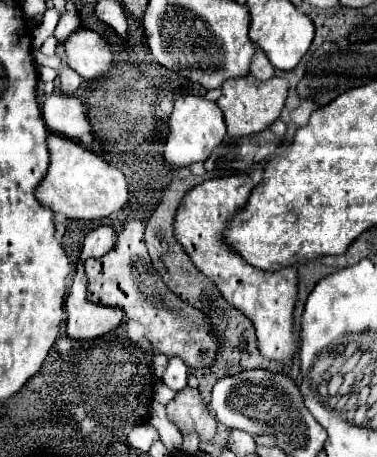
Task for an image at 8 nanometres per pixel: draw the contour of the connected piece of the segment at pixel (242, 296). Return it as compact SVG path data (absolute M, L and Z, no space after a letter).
M246 174L214 178L194 186L184 196L176 212L174 234L188 252L194 266L216 282L226 302L242 310L252 320L256 328L260 354L278 364L288 364L298 350L294 336L294 302L298 294L298 270L294 266L286 266L276 272L258 270L250 266L246 260L242 260L242 256L224 240L224 232L230 220L246 206L254 186L256 184Z

